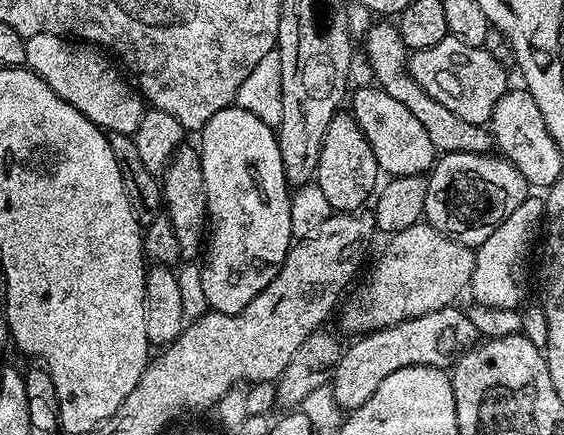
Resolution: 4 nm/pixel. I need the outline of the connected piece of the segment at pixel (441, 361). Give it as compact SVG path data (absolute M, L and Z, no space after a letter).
M452 306L402 320L393 326L368 332L352 340L355 341L348 348L346 345L342 349L329 385L337 406L347 414L365 406L365 402L373 398L377 386L381 386L389 374L397 374L397 370L413 366L450 369L467 349L480 343L481 335L466 311L462 307L459 309L459 306Z

